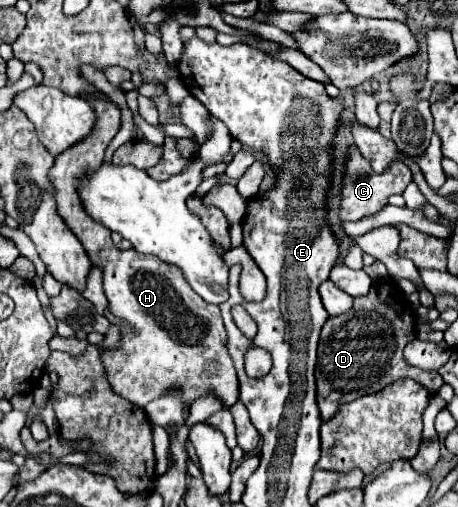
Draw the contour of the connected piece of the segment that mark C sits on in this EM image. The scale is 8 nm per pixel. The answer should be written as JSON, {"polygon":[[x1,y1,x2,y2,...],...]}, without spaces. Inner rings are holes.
{"polygon":[[355,145,349,147,347,151,347,163,345,163,345,173,343,173,343,183,341,183,341,221,361,221,369,215,379,213,387,203,391,195,401,195,405,187,411,183,411,171,403,163,391,163,383,173,375,173,369,165,369,161,357,151]]}

